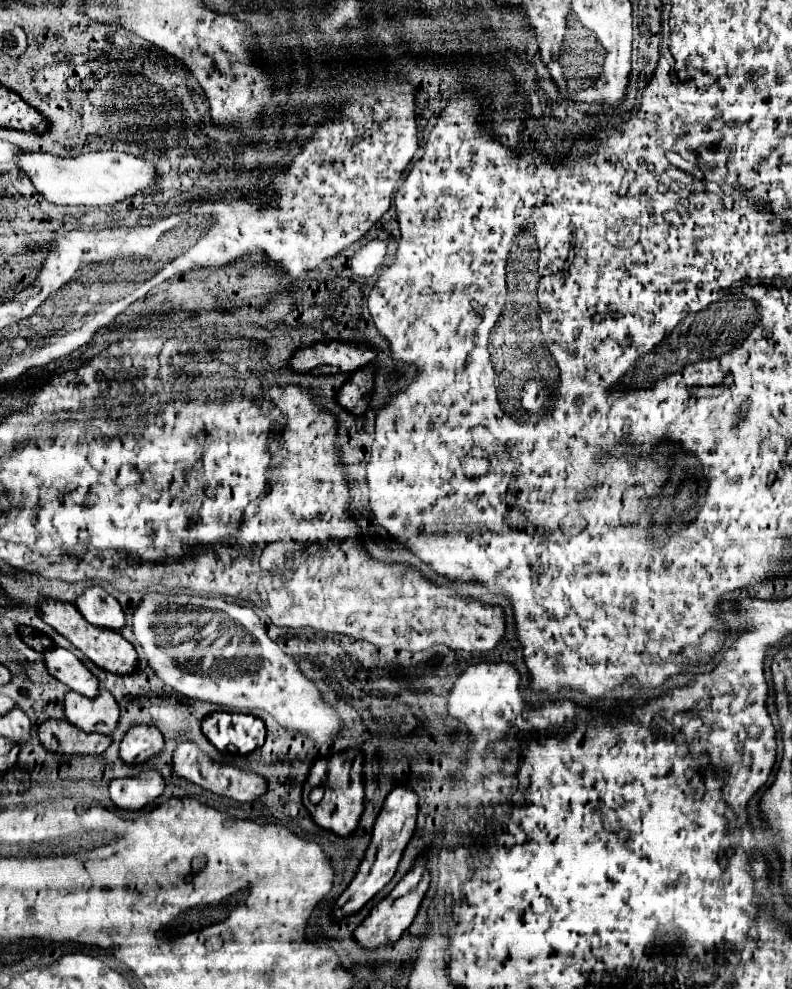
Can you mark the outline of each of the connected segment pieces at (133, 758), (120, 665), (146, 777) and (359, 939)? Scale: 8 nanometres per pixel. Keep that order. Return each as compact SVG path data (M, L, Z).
M134 726L120 742L120 758L126 764L142 764L164 750L164 736L152 726Z
M50 600L48 604L42 602L42 620L46 624L50 624L52 628L56 628L64 638L68 638L78 650L82 650L98 668L114 672L114 674L134 674L138 672L138 654L134 650L134 646L124 640L118 632L110 634L110 630L98 630L98 626L90 626L90 622L86 622L82 618L82 614L78 614L76 606L72 604L62 604L56 600Z
M144 770L136 778L110 782L110 798L116 808L136 812L154 802L164 790L164 780L158 770Z
M420 858L416 862L414 870L410 874L406 874L406 878L400 880L398 886L370 910L370 914L364 918L364 922L360 926L356 926L356 930L352 932L352 938L360 948L376 950L382 946L394 946L400 940L400 936L408 930L408 926L412 924L412 920L418 912L418 906L420 906L420 902L428 890L428 884L430 884L430 874L424 868L422 860L424 858Z

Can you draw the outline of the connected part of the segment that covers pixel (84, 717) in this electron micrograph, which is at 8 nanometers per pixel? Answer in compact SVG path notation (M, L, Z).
M104 688L98 698L82 698L82 694L70 690L64 700L64 714L68 722L84 732L112 734L120 720L120 706Z

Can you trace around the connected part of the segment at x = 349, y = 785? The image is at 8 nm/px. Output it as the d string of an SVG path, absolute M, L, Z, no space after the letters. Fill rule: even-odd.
M348 748L346 752L338 752L332 754L328 758L320 758L314 762L308 780L304 782L304 792L302 792L302 804L304 808L310 812L314 824L318 824L320 828L348 838L356 832L360 816L364 812L364 782L362 782L362 754L360 748ZM354 756L356 756L356 764L354 764ZM314 788L324 788L324 798L318 804L312 804L308 800L310 792Z

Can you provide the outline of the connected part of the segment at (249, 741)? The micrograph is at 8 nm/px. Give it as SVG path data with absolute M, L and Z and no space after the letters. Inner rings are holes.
M212 712L202 720L202 732L222 754L246 756L266 740L264 722L248 714Z

